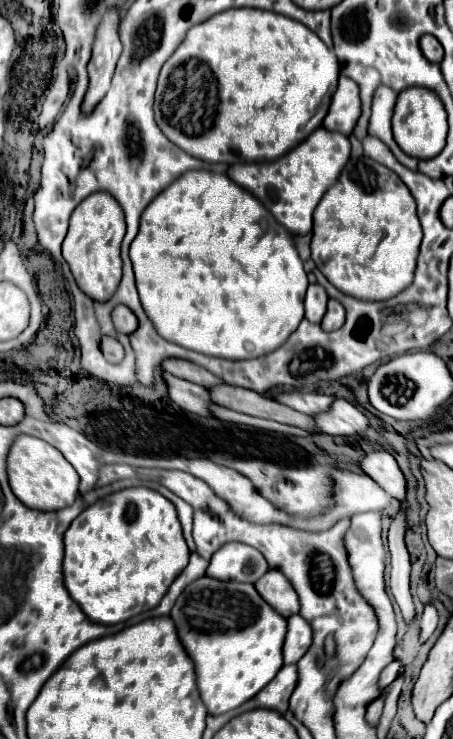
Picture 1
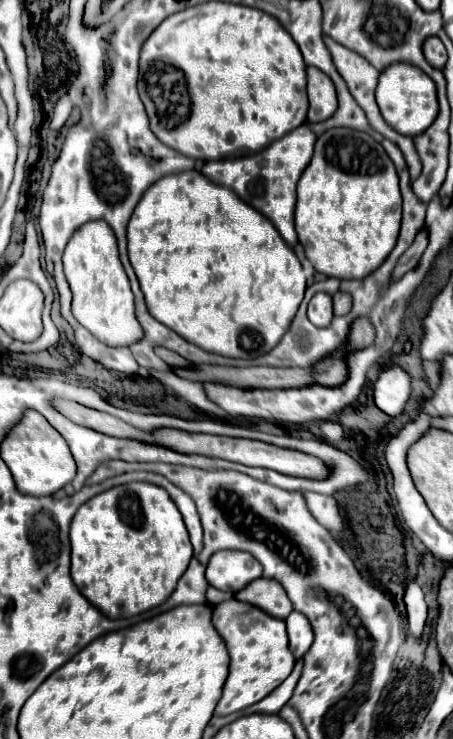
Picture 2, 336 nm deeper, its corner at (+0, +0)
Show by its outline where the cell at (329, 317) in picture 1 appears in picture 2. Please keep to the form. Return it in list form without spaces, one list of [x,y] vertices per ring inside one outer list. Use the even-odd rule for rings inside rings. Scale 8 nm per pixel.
[[[337,292],[333,296],[333,304],[335,304],[335,316],[345,316],[351,310],[351,296],[345,292]]]

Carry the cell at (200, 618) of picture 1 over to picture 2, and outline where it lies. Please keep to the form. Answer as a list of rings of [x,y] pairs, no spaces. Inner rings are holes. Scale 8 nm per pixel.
[[[237,598],[223,600],[213,606],[215,630],[223,638],[229,652],[229,676],[223,686],[221,700],[217,702],[215,716],[227,716],[231,712],[243,710],[259,700],[263,700],[269,692],[273,692],[293,670],[295,658],[287,644],[285,622],[265,614],[261,608],[241,602]]]

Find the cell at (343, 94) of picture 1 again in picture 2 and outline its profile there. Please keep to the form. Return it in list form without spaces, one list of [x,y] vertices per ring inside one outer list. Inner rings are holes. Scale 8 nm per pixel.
[[[307,68],[307,92],[309,92],[309,122],[323,122],[331,118],[337,110],[337,96],[335,86],[331,78],[325,72],[319,72],[319,68]]]

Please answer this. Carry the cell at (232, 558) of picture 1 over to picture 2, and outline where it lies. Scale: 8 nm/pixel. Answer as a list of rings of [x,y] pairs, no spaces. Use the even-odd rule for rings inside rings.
[[[219,550],[209,558],[207,582],[223,592],[239,592],[251,580],[261,578],[261,564],[249,552]]]

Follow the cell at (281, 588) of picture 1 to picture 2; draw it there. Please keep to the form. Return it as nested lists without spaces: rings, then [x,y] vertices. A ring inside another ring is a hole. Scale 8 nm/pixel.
[[[257,578],[249,586],[245,586],[241,592],[235,594],[235,598],[255,604],[257,608],[263,608],[269,616],[275,616],[279,620],[285,620],[293,612],[293,604],[285,592],[285,588],[271,580],[271,578]]]

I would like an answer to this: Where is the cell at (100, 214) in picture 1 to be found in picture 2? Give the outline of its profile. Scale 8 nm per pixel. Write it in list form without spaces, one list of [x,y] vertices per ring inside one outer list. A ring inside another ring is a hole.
[[[91,220],[77,228],[63,254],[65,276],[73,292],[73,316],[97,340],[109,346],[129,346],[143,336],[133,312],[133,292],[119,260],[113,228],[105,220]]]

